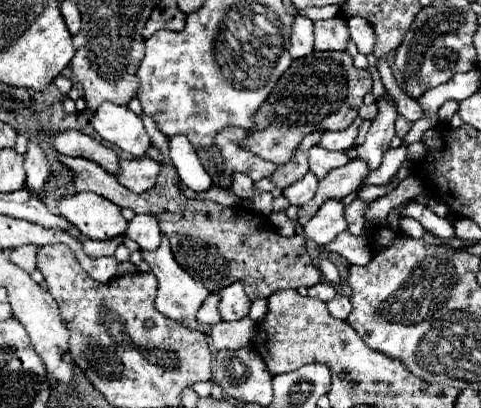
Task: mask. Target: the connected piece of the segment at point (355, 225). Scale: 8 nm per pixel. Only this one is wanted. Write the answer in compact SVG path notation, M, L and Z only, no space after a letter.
M355 199L355 201L353 201L351 205L347 205L347 209L345 209L345 217L347 217L347 223L349 223L347 231L349 231L351 235L359 235L361 229L365 227L365 221L363 221L363 209L365 209L365 205L367 205L367 203Z

